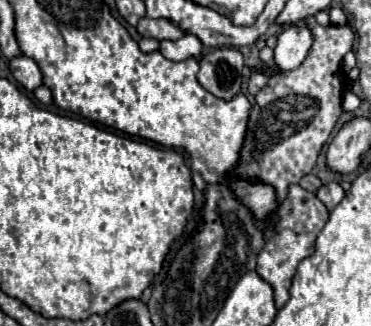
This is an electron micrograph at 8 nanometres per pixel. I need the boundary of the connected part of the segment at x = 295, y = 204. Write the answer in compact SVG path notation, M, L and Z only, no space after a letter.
M299 185L289 187L287 199L279 205L277 221L271 229L271 235L267 237L267 243L257 259L257 273L271 283L275 289L275 305L281 309L289 301L289 279L293 279L293 271L297 271L301 259L309 257L313 253L313 243L317 233L323 229L323 225L329 219L327 207L317 199L315 193L305 191Z

